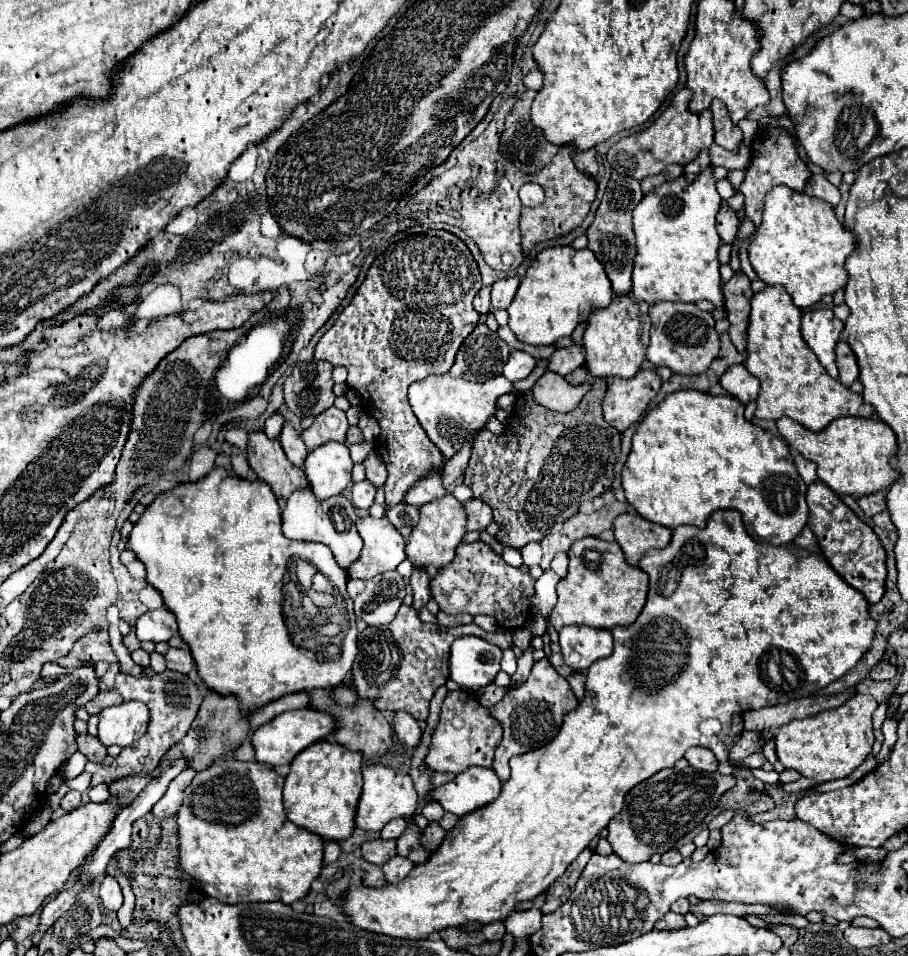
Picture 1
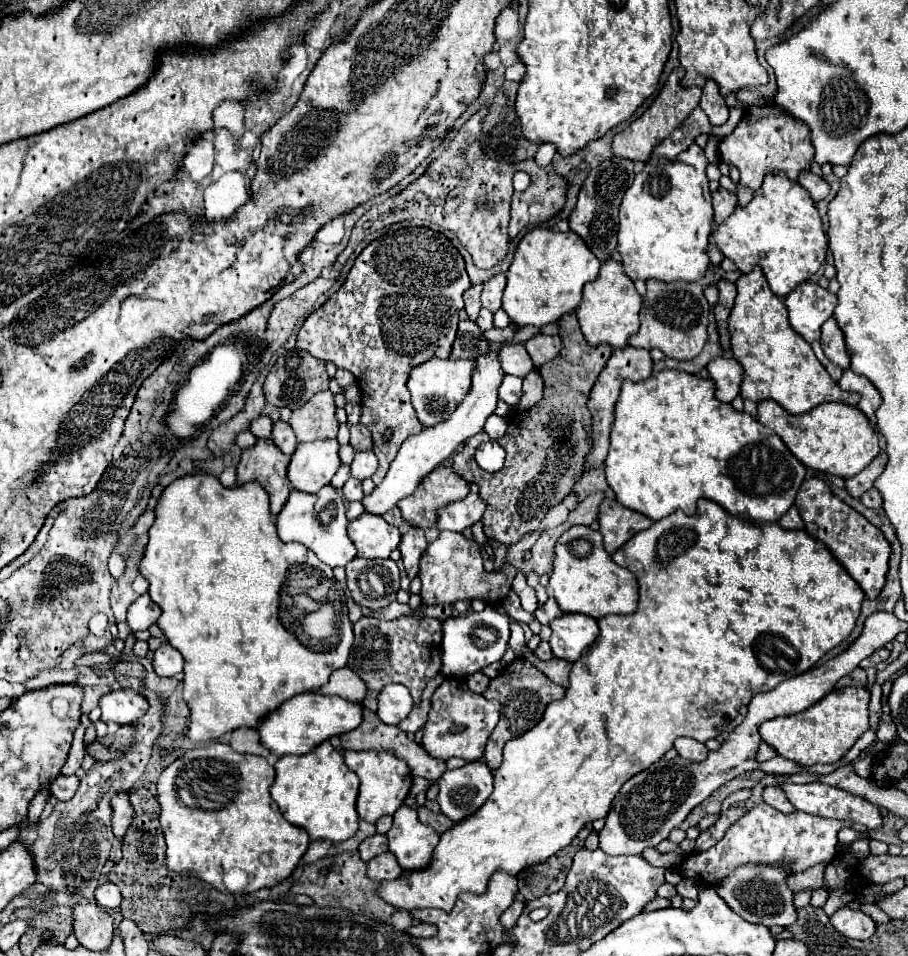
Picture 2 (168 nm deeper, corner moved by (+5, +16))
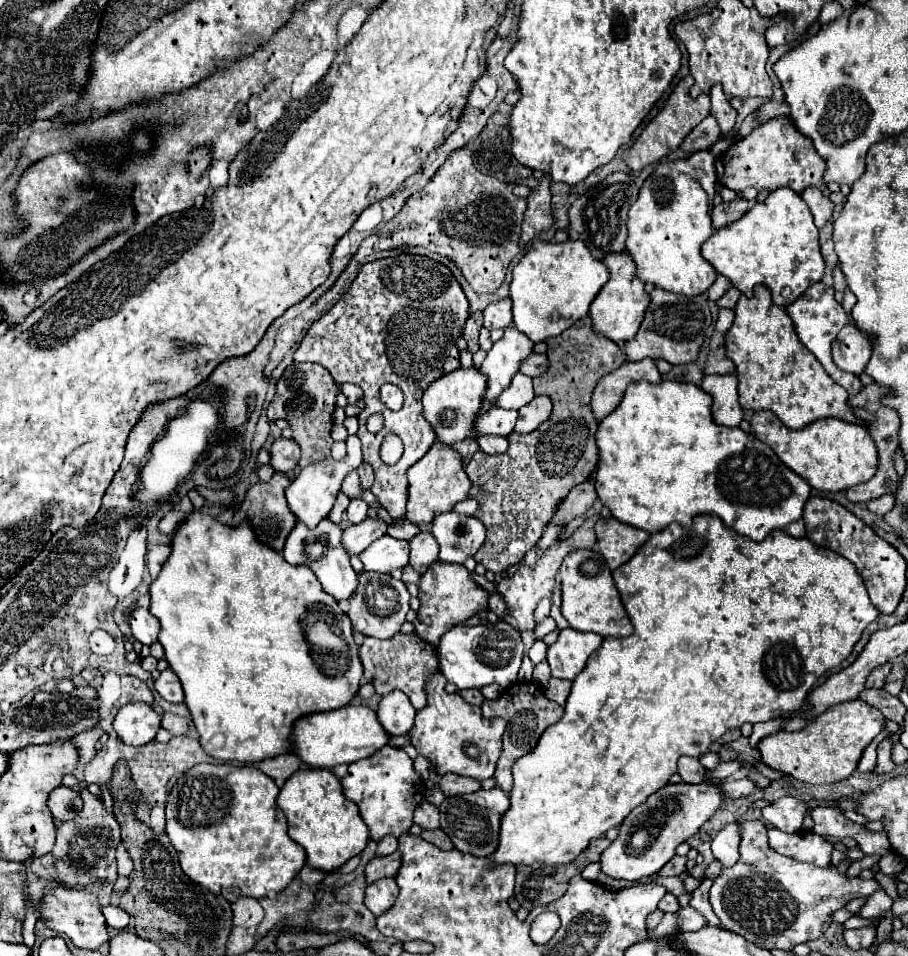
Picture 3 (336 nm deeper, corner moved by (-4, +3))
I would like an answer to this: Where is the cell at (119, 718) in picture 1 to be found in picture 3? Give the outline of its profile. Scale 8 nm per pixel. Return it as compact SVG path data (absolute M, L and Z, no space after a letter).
M129 703L117 713L113 727L125 745L139 747L155 739L161 727L161 715L147 703Z

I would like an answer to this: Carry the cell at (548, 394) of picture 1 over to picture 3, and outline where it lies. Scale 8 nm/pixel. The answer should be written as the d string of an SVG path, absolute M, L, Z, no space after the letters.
M545 395L535 397L531 403L527 403L525 407L519 409L515 431L519 431L519 433L535 431L543 421L547 421L547 417L551 415L551 409L553 409L553 405Z

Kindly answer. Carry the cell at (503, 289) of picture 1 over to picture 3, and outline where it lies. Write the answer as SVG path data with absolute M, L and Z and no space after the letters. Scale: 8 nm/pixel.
M503 299L497 303L491 303L483 311L483 327L485 329L505 329L511 325L511 299Z

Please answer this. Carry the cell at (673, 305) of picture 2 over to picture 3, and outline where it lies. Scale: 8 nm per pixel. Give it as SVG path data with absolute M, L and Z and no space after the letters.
M653 289L651 303L645 311L637 335L633 337L633 341L625 343L625 355L629 361L641 361L645 357L651 357L651 359L665 359L673 365L691 363L697 359L699 347L705 339L709 325L711 325L711 311L707 307L705 295L685 297L663 289Z

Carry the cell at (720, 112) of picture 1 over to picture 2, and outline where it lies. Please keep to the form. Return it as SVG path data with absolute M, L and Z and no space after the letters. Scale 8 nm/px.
M714 80L706 82L704 92L702 92L702 100L700 100L700 108L708 114L712 126L720 126L728 120L728 106L726 106L724 98L720 96Z

